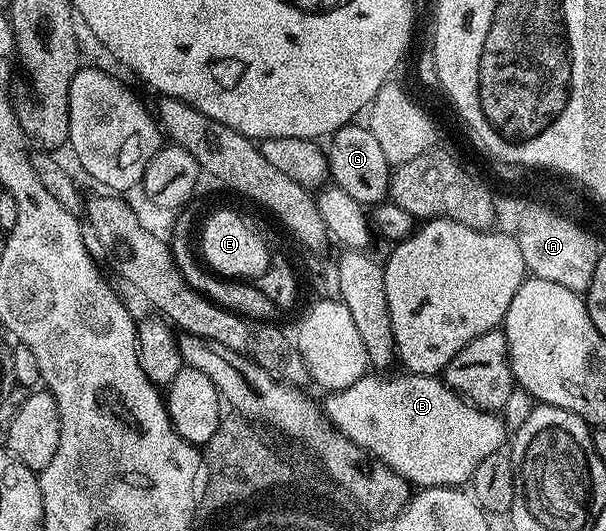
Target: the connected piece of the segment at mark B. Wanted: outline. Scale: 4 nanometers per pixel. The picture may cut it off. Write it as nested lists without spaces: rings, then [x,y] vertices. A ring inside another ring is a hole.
[[[368,374],[362,376],[357,382],[353,382],[353,386],[349,386],[345,390],[337,390],[330,393],[326,398],[327,401],[322,401],[321,407],[324,416],[330,420],[331,425],[342,434],[347,440],[352,440],[359,448],[363,449],[368,456],[380,460],[382,464],[391,468],[396,472],[402,480],[407,481],[408,484],[414,486],[416,489],[420,488],[454,488],[456,486],[463,486],[468,483],[473,474],[473,470],[477,470],[477,466],[484,458],[489,458],[489,454],[500,451],[504,447],[505,441],[508,439],[508,429],[503,427],[503,421],[494,412],[483,412],[480,408],[475,408],[473,405],[467,403],[463,397],[458,396],[451,388],[443,383],[442,379],[433,376],[417,376],[414,374],[402,374],[403,376],[391,376],[388,380],[382,380],[379,376]]]

